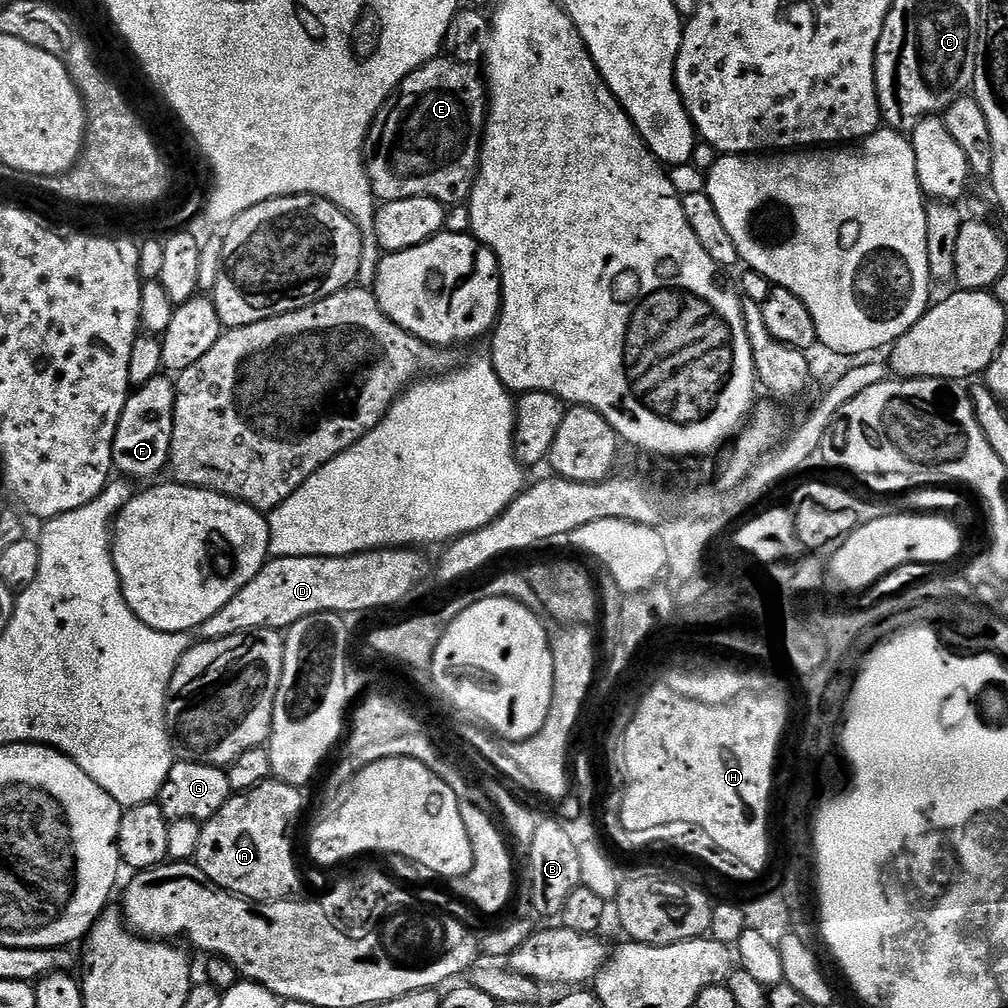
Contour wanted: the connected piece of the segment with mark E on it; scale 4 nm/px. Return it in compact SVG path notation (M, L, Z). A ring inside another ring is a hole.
M437 58L431 60L430 62L426 62L422 67L418 70L414 70L411 74L406 77L403 82L398 85L398 87L392 89L392 93L390 94L390 98L381 108L378 110L378 114L374 118L374 122L370 126L370 130L368 131L367 138L364 139L364 173L368 175L368 182L372 187L372 195L376 197L377 201L387 202L389 200L401 200L402 198L434 198L439 204L443 204L445 206L456 206L461 202L467 201L468 195L472 192L472 182L476 178L476 173L480 167L480 142L484 139L484 126L486 123L486 113L488 111L488 94L486 91L486 81L484 79L484 73L481 71L479 67L475 64L463 64L462 62L458 62L457 60L450 60L447 58Z

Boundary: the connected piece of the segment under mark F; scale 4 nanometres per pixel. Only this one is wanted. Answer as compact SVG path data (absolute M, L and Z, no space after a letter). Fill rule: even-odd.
M161 374L153 378L150 382L146 382L146 386L135 389L129 395L126 406L120 415L118 422L118 430L114 434L114 442L112 443L112 463L115 471L121 477L127 478L129 481L148 480L144 482L152 482L157 479L156 476L160 471L169 467L168 455L172 449L172 435L174 434L174 402L176 401L175 383L167 375Z

